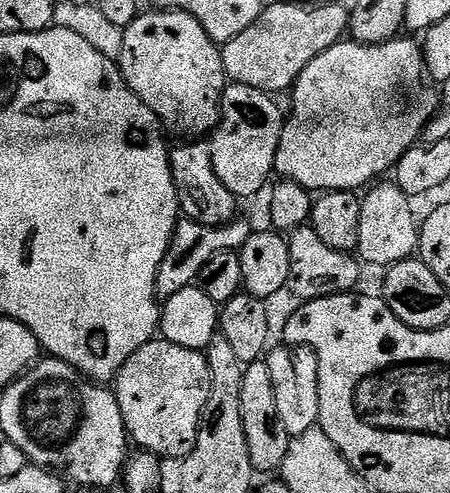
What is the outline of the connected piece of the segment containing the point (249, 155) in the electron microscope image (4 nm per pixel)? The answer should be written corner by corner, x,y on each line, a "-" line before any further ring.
234,82
226,86
225,96
221,98
221,121
211,135
213,164
215,173
219,173
219,181
242,200
259,194
265,182
275,175
283,111
281,115
273,99
276,98
268,91

